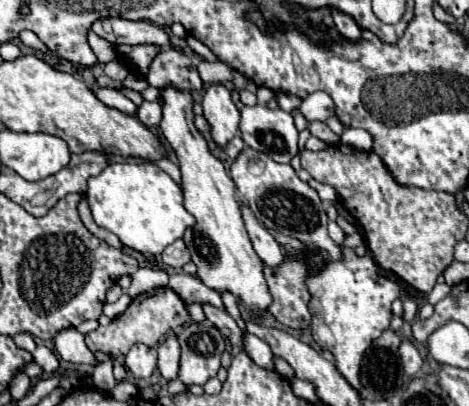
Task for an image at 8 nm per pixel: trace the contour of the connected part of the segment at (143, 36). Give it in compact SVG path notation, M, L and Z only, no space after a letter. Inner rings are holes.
M99 19L93 23L91 31L99 37L111 41L113 45L157 45L161 49L171 47L169 35L155 23L149 21L129 21L129 19Z

